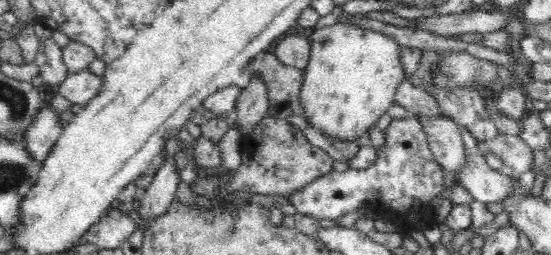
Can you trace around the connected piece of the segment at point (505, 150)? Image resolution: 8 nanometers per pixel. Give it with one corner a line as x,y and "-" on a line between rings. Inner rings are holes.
498,134
491,140
477,140
481,155
493,154
501,159
505,170
511,174
521,174
531,170
533,151
519,135

